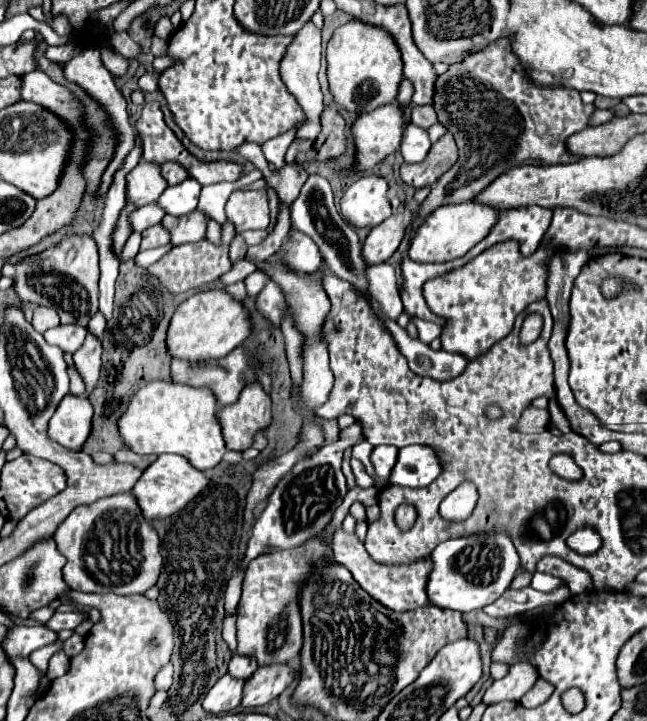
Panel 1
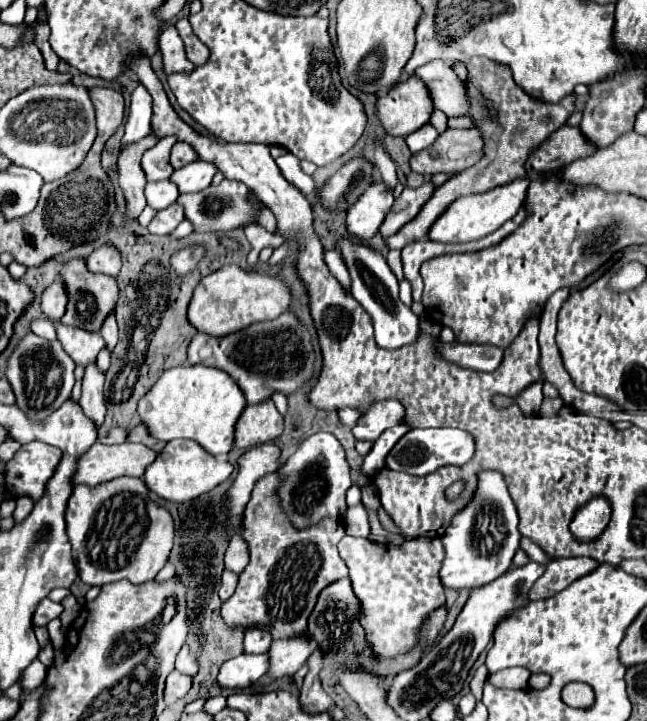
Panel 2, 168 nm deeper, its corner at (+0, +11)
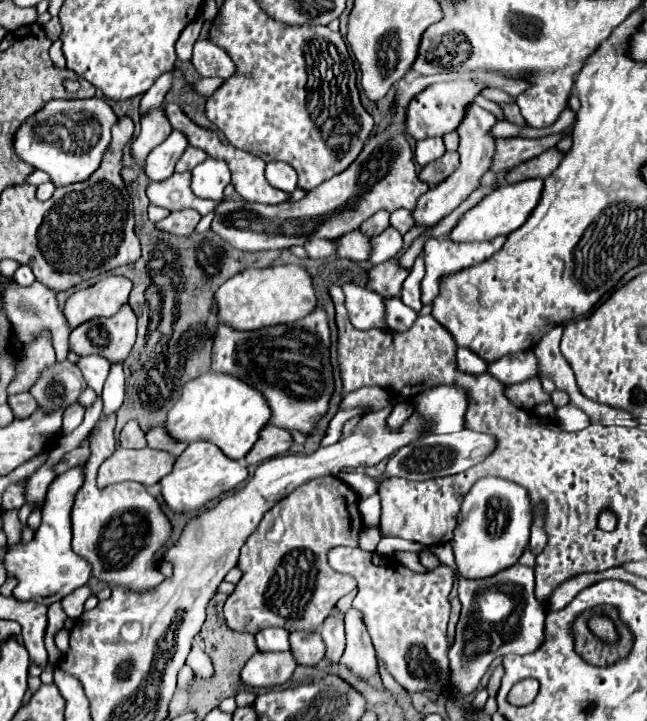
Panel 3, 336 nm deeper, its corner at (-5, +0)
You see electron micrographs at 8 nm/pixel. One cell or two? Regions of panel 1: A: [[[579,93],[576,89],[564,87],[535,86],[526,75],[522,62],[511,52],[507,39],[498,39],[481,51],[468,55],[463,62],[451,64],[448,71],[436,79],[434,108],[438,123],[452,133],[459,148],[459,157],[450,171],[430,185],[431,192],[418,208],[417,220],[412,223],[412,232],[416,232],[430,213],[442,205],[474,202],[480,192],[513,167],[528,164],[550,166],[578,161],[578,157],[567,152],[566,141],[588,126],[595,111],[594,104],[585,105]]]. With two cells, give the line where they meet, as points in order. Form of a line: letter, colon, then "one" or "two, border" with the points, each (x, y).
A: one

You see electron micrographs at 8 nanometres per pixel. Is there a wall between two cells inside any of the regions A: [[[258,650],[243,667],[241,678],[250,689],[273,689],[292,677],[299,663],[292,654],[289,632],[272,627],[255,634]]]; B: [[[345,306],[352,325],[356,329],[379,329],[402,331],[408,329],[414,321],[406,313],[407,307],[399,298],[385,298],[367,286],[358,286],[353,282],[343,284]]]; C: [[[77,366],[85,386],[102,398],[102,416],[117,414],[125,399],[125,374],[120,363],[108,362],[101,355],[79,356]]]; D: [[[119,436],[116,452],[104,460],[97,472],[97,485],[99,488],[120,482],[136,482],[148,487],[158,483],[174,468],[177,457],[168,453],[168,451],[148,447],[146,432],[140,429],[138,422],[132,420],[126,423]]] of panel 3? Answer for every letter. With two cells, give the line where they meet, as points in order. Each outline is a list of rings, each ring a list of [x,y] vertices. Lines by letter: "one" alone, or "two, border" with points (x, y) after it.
A: two, border (290, 650), (274, 650), (259, 651)
B: two, border (385, 298), (384, 305), (386, 311), (384, 320), (388, 328)
C: two, border (112, 364), (102, 386), (101, 395)
D: two, border (146, 446), (139, 448), (118, 447)

